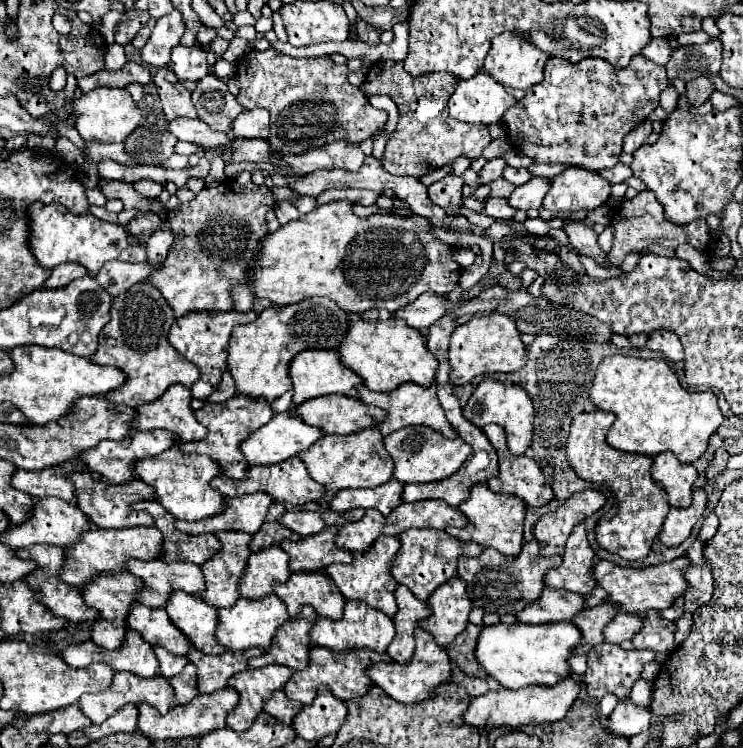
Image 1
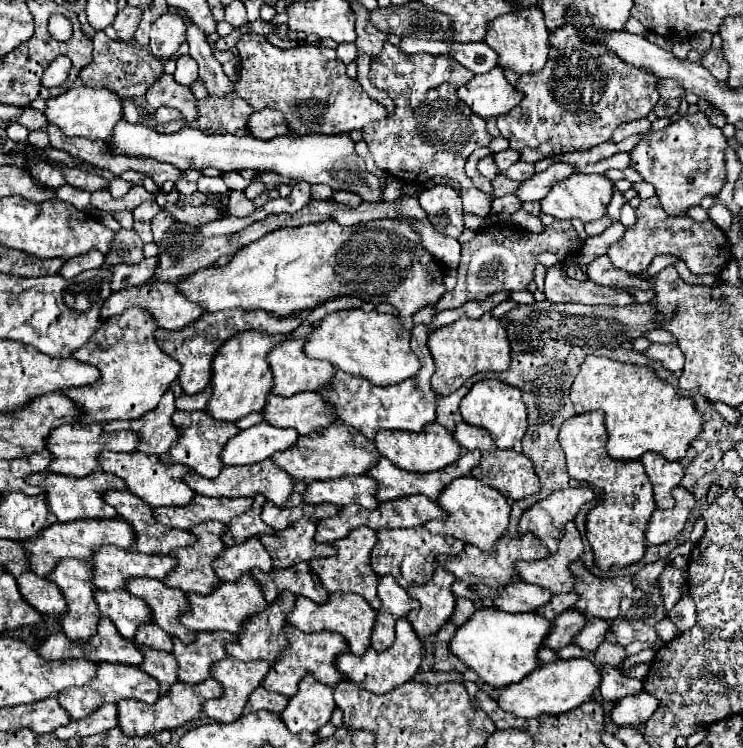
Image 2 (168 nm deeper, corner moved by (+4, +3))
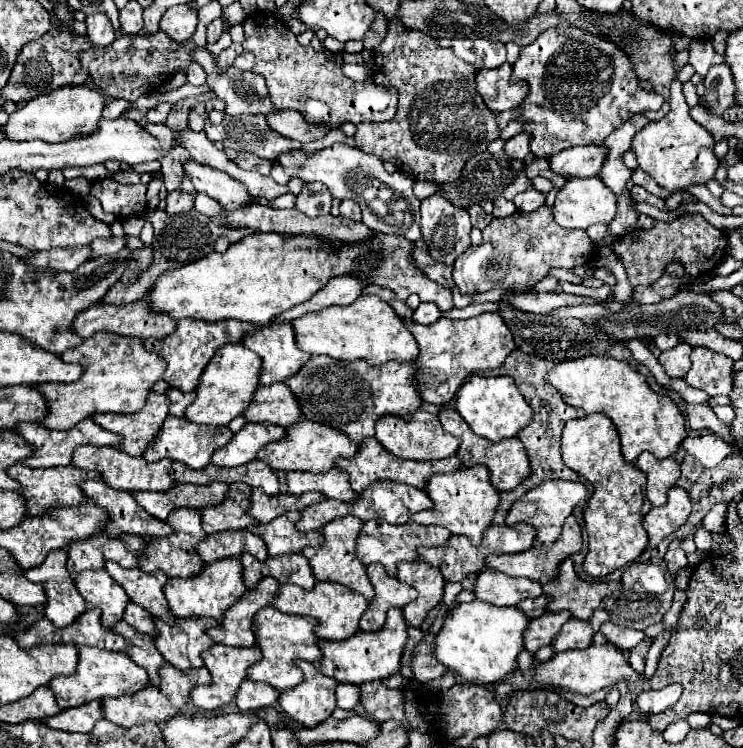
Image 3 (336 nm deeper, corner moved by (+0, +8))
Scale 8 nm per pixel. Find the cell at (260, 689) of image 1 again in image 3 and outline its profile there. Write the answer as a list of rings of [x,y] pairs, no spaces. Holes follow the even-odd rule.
[[[213,644],[209,650],[203,652],[203,662],[205,668],[211,674],[211,684],[207,686],[195,686],[189,692],[189,698],[193,702],[193,706],[197,706],[199,710],[221,710],[227,704],[231,704],[235,700],[237,688],[239,684],[245,680],[247,676],[247,666],[251,666],[255,660],[259,660],[259,648],[257,646],[249,646],[249,648],[237,648],[237,646],[225,646],[225,644]]]

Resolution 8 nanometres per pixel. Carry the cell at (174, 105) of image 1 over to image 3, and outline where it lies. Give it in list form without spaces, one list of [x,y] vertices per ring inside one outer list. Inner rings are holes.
[[[199,102],[189,114],[189,128],[195,130],[195,132],[201,132],[203,130],[203,122],[205,122],[205,104]]]

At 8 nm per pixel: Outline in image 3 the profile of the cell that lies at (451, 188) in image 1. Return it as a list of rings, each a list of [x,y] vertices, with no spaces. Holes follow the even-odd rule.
[[[433,194],[431,198],[421,202],[421,234],[423,242],[427,246],[427,252],[433,260],[443,264],[453,264],[469,246],[471,246],[471,222],[469,214],[463,208],[453,206],[449,200],[445,200],[441,194]]]

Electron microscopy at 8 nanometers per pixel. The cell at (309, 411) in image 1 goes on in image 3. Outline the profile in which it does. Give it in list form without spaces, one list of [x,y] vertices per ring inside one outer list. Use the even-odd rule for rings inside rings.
[[[279,382],[271,386],[257,386],[251,404],[243,410],[243,416],[247,422],[271,422],[283,428],[301,418],[295,396]]]

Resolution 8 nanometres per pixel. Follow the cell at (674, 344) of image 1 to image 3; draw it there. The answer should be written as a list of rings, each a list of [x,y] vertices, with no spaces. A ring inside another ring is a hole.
[[[679,342],[671,350],[661,352],[659,362],[661,362],[661,366],[669,378],[685,378],[685,374],[691,368],[691,358],[689,358],[691,350],[693,348],[687,342]]]

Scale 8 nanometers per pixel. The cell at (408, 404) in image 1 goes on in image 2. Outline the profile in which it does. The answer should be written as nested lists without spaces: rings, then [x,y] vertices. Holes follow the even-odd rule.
[[[415,325],[413,327],[413,337],[411,337],[411,347],[415,355],[421,359],[421,371],[397,385],[387,385],[387,387],[375,387],[373,383],[367,383],[367,379],[351,377],[345,371],[337,371],[333,377],[333,391],[319,391],[321,397],[329,403],[335,405],[337,409],[337,419],[353,425],[357,431],[361,431],[367,439],[375,439],[377,431],[381,429],[403,429],[403,431],[415,431],[421,433],[425,431],[427,425],[435,423],[437,413],[435,413],[435,393],[429,385],[429,379],[433,375],[433,357],[427,347],[427,327],[425,325]]]

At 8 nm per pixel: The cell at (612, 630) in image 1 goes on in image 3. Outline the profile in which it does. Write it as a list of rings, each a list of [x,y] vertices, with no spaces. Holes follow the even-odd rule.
[[[571,618],[555,636],[551,648],[557,654],[571,648],[583,648],[583,644],[591,644],[591,642],[593,642],[593,630],[589,622],[575,622],[575,618]]]

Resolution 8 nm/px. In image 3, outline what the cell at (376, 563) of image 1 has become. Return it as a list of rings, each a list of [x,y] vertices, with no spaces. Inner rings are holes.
[[[341,516],[331,520],[323,530],[323,544],[313,548],[313,546],[305,546],[305,550],[301,550],[301,554],[309,560],[313,574],[317,580],[327,580],[327,582],[339,582],[355,592],[359,592],[361,596],[365,596],[367,600],[371,600],[371,594],[375,594],[371,590],[371,582],[367,582],[367,574],[365,574],[365,566],[361,562],[355,562],[355,542],[357,542],[357,534],[361,530],[361,522],[359,518],[351,518],[351,516]]]

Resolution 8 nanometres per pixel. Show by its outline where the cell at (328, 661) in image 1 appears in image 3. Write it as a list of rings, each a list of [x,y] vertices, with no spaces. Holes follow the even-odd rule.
[[[263,606],[253,618],[255,640],[257,640],[257,646],[261,650],[263,658],[247,668],[247,678],[265,682],[279,692],[297,686],[303,680],[303,672],[295,666],[293,660],[319,662],[319,646],[317,646],[319,640],[315,638],[315,634],[311,634],[311,626],[315,626],[313,618],[283,614],[283,612],[275,610],[273,606]]]

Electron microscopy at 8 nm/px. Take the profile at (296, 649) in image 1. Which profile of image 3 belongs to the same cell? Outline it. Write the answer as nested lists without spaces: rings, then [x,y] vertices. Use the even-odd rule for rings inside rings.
[[[263,578],[255,588],[247,590],[235,606],[227,608],[223,618],[219,620],[219,626],[209,628],[207,634],[211,634],[213,642],[227,644],[227,646],[253,646],[255,634],[253,634],[253,614],[263,608],[265,604],[271,604],[271,598],[277,594],[279,582],[275,578]]]

